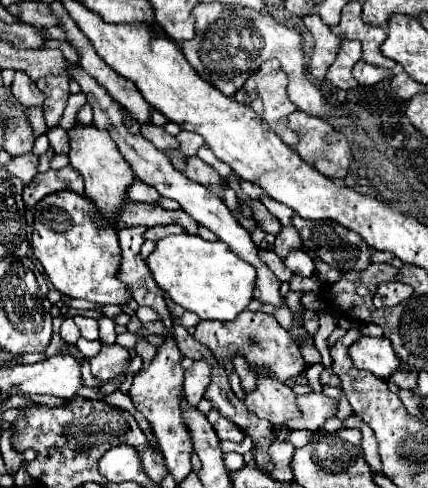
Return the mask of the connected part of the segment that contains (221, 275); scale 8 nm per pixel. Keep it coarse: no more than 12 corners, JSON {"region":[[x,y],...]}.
{"region":[[224,241],[156,243],[156,285],[200,319],[232,321],[256,269]]}

